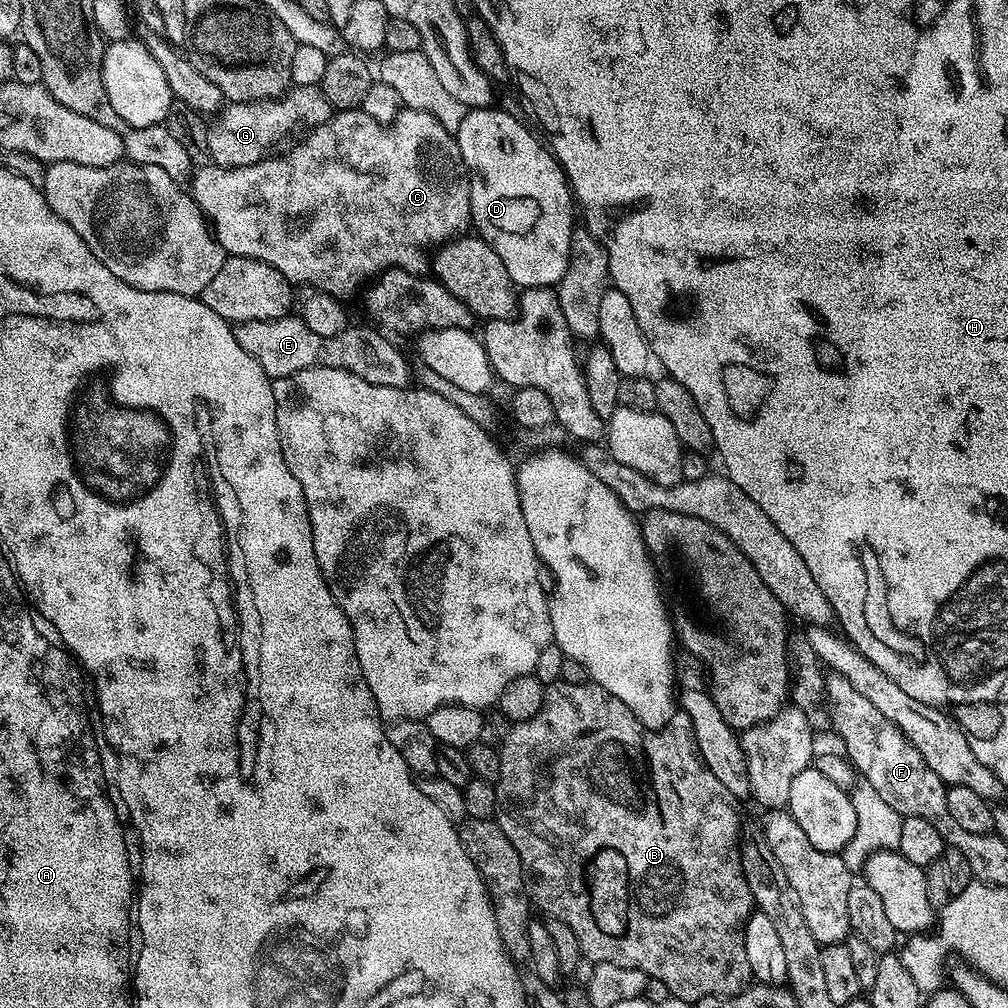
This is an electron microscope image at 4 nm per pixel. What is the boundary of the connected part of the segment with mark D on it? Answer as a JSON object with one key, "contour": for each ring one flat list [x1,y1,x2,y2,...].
{"contour":[[499,106,473,108,466,112,462,124,458,126,454,135,458,142,458,150,464,159,464,165,475,173,475,175,471,177,472,185,470,186,471,227,474,229,475,235,485,240,487,244,490,244,494,250,494,254,498,254,498,258,502,258,502,266,506,266,506,274,510,274,513,285,519,286,521,289,547,288,549,286,556,286,566,272,567,262,570,258,571,234,574,229,574,223,572,223,574,197,571,188,568,187,568,180,564,177,562,166,556,161,556,157,552,155,552,149,545,146,542,143,541,137,539,135,536,137,524,124,526,123,523,119,511,117,510,114,504,112]]}

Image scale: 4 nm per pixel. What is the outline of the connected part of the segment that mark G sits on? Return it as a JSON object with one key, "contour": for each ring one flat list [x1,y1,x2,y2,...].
{"contour":[[293,86,274,100,255,100,253,104,229,103,216,118,216,125,212,124,208,129,211,163,220,168,254,166,259,160,267,160,277,150,283,149,283,144,291,136,299,137,322,126,333,114,331,102,324,97,319,87,310,86]]}

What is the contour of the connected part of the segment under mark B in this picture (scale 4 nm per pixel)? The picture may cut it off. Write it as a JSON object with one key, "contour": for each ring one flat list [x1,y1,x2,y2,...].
{"contour":[[559,679,545,687,542,710,526,722,513,724,498,751,500,779,494,785,496,825,502,834,506,834,506,838,510,838,514,850,518,850,535,907,549,912,547,915,551,919,569,924,578,938,583,959,591,960,593,964,614,962,614,966,642,970,648,977,666,982,672,998,689,1002,699,1002,707,996,734,996,749,983,752,971,750,962,746,962,744,923,754,911,754,901,740,861,740,820,732,809,734,797,728,793,726,786,722,786,722,782,718,782,718,778,714,778,714,774,710,774,700,759,696,741,692,738,692,719,684,711,673,712,664,728,649,730,642,726,626,702,618,702,618,698,602,686,591,682,571,684]]}

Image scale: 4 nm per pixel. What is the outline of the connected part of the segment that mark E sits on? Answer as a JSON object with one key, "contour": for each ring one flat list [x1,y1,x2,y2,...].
{"contour":[[289,314,277,320,238,324,234,331,238,346,242,346,270,378,289,376,307,368,337,368,378,386,409,387,407,358,387,340,389,337,383,331,372,328,349,326,342,334,334,334,334,338,322,338,322,334,314,334,299,315]]}

